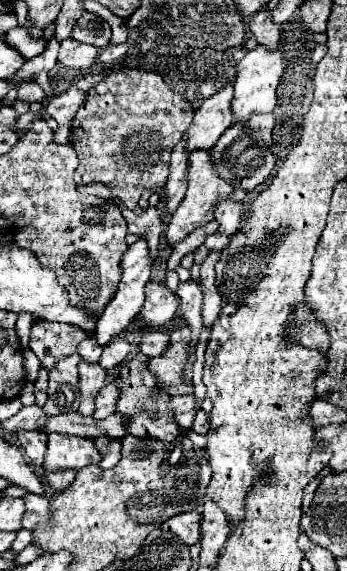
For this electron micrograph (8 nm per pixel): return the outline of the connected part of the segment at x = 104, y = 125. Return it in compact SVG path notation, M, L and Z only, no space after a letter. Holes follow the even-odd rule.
M128 67L110 73L88 91L86 101L72 121L72 146L80 159L74 173L75 183L108 184L116 199L128 209L136 209L144 189L156 191L164 185L172 147L182 141L192 117L194 105L172 91L158 73ZM116 171L126 171L126 179L120 181ZM144 175L146 183L140 183L140 177L144 179Z

